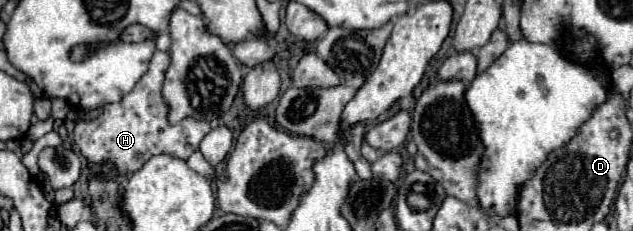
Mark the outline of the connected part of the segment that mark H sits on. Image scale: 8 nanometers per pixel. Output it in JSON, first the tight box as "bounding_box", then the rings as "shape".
{"bounding_box":[73,52,209,174],"shape":[[[155,52],[149,70],[145,76],[135,84],[135,88],[125,94],[119,102],[105,104],[103,112],[93,118],[93,120],[81,120],[75,124],[73,136],[75,144],[79,146],[81,154],[91,160],[91,162],[105,162],[111,160],[117,164],[119,174],[133,174],[137,172],[151,156],[167,154],[179,160],[187,160],[197,148],[201,138],[209,134],[209,124],[207,122],[197,122],[193,118],[185,118],[181,122],[187,122],[187,126],[169,126],[167,122],[167,106],[161,98],[161,86],[165,72],[169,68],[169,54],[167,52]]]}

